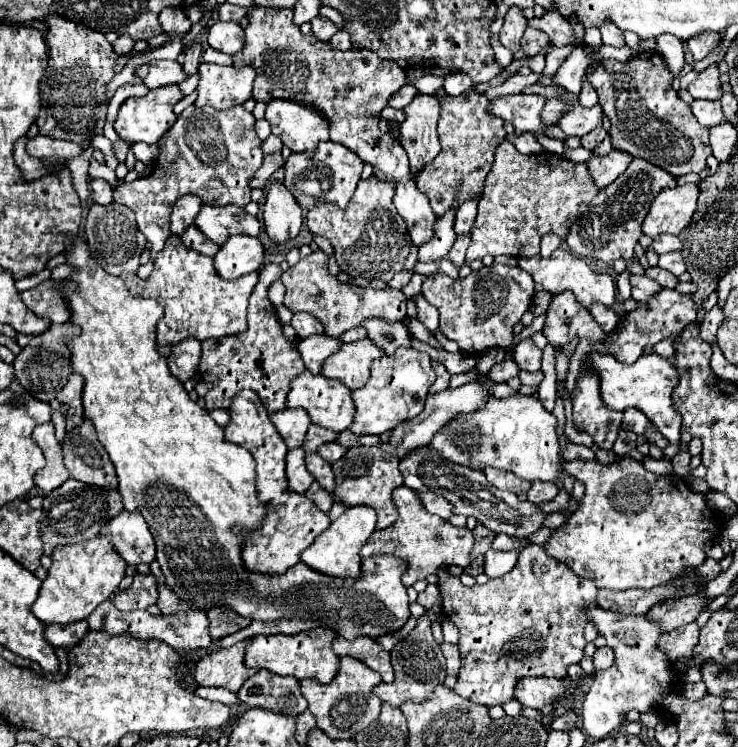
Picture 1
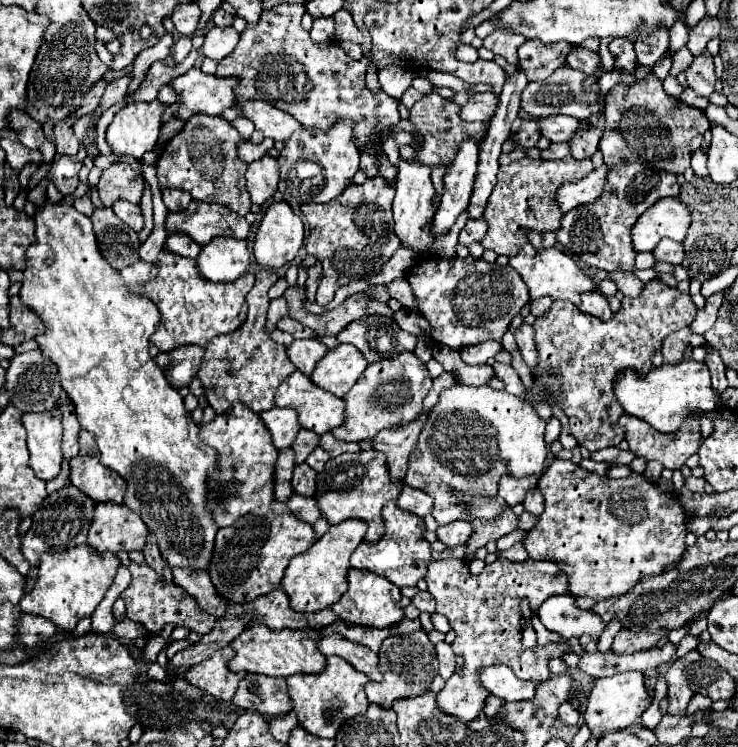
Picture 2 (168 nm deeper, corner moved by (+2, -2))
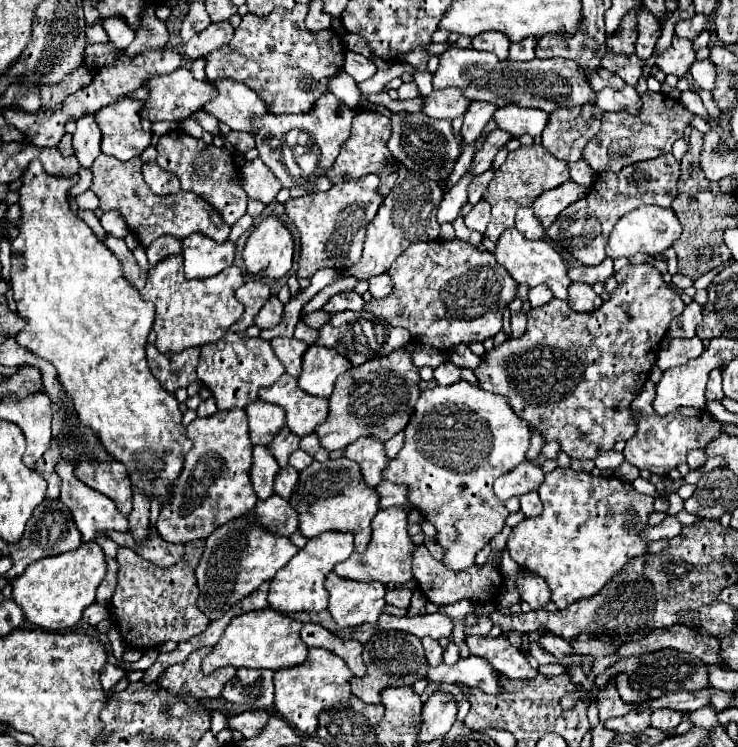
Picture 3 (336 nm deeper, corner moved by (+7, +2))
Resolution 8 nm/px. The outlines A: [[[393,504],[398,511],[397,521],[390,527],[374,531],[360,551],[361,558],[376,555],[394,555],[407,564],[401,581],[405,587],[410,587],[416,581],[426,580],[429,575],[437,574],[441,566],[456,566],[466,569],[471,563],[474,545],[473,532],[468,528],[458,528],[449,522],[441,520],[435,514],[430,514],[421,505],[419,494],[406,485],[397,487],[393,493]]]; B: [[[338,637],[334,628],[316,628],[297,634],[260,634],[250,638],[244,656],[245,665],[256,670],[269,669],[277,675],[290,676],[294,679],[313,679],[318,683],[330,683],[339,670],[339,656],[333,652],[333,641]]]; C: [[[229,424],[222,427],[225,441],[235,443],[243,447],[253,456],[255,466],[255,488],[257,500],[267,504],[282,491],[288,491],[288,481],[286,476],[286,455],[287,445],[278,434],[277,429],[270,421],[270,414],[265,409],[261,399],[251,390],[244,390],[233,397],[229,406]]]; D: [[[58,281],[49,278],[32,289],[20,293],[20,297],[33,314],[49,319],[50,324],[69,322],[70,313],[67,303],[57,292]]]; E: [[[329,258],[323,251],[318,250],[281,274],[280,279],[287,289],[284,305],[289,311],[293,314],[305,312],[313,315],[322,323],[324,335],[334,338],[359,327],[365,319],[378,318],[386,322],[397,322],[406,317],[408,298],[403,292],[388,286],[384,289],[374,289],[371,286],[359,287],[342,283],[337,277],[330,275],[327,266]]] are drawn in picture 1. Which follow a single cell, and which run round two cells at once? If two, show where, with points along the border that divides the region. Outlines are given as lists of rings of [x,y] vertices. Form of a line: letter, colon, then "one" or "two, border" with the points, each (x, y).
A: one
B: one
C: one
D: one
E: one

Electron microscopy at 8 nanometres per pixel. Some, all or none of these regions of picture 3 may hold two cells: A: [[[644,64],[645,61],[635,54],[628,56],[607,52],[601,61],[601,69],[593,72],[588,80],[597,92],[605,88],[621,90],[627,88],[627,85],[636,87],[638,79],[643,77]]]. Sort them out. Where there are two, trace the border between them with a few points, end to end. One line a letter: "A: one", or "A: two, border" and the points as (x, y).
A: two, border (601, 68), (603, 67), (614, 72), (627, 84)

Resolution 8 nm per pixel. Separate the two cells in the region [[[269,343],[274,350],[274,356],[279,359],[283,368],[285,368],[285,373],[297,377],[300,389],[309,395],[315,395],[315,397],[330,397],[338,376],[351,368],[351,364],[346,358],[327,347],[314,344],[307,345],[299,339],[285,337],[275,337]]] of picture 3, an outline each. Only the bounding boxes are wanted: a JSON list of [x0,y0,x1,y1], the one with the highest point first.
[[269,337,309,378],[297,345,350,397]]

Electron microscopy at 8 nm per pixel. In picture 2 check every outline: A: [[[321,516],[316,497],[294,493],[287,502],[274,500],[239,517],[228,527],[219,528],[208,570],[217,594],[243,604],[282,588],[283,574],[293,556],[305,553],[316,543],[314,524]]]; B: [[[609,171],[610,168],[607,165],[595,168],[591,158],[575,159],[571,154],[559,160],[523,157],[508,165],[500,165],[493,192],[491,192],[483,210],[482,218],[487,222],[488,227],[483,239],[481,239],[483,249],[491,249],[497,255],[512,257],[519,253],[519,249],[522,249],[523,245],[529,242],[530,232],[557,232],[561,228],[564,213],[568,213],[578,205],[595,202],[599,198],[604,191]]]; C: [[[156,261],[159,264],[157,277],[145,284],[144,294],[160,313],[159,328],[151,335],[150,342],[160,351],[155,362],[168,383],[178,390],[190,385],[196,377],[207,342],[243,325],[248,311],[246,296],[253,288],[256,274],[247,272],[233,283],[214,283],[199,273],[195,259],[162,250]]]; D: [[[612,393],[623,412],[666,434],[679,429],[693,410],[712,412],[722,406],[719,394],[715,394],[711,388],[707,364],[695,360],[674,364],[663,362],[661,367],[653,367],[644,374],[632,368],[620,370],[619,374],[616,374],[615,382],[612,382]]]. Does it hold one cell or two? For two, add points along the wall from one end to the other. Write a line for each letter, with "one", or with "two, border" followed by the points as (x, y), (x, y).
A: two, border (286, 502), (286, 506), (292, 512), (313, 524)
B: two, border (595, 169), (579, 180), (564, 183), (557, 190), (556, 200), (563, 213)
C: two, border (203, 347), (199, 344), (189, 343), (182, 344), (169, 351), (160, 352)
D: one

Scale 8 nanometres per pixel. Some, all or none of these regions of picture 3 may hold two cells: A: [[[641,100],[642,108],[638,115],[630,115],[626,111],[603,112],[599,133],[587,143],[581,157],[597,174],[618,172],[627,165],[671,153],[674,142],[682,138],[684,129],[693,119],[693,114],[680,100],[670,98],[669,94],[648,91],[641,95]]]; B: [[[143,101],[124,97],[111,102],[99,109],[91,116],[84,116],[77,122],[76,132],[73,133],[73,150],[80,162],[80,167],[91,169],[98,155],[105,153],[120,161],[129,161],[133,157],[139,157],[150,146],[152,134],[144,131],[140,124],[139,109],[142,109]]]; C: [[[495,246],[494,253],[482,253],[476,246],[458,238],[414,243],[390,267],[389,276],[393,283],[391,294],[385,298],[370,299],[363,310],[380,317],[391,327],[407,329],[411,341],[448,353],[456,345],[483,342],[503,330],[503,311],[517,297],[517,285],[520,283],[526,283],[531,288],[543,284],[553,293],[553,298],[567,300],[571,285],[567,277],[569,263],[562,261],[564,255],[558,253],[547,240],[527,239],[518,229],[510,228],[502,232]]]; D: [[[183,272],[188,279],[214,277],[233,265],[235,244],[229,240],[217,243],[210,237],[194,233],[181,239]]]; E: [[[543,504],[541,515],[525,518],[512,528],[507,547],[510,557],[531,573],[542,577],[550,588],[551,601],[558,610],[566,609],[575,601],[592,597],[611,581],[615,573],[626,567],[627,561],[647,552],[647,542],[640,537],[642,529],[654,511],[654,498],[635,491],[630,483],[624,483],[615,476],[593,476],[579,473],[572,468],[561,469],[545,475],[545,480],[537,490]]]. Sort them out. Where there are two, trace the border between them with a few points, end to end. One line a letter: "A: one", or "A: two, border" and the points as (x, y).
A: one
B: two, border (94, 114), (95, 123), (100, 132), (101, 152)
C: two, border (493, 253), (494, 259), (518, 284)
D: one
E: one

